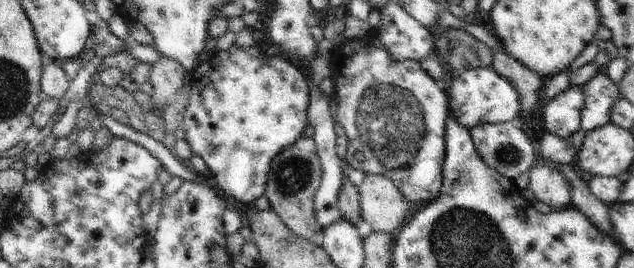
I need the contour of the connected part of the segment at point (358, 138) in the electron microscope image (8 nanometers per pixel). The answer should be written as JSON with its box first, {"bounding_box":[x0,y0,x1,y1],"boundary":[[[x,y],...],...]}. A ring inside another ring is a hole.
{"bounding_box":[330,30,450,203],"boundary":[[[377,30],[368,32],[365,37],[356,40],[348,40],[342,43],[339,47],[336,47],[332,51],[330,61],[330,78],[334,84],[333,95],[335,96],[337,103],[337,111],[335,118],[345,128],[347,139],[349,139],[349,145],[347,148],[346,156],[344,160],[347,165],[352,169],[360,169],[365,174],[380,174],[389,177],[389,179],[395,181],[396,186],[402,191],[405,203],[427,203],[431,200],[439,197],[442,190],[442,165],[446,156],[446,119],[450,113],[450,107],[448,106],[448,99],[444,91],[444,85],[442,82],[434,80],[430,75],[427,75],[420,63],[415,60],[403,60],[400,62],[393,61],[391,56],[384,50],[381,37]]]}

